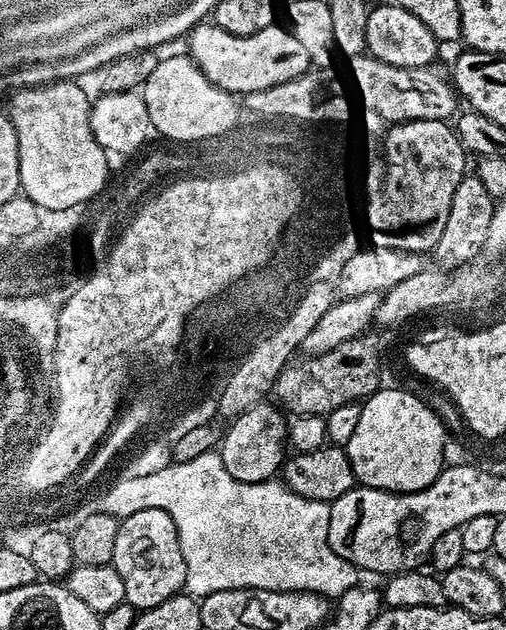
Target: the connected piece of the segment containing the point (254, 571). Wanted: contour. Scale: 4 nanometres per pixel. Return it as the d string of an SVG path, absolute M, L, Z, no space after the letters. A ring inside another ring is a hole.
M217 453L214 458L206 458L206 462L218 462L218 498L190 498L190 502L182 502L182 498L178 498L178 502L170 502L168 511L178 533L180 548L184 552L185 593L207 596L228 588L264 588L307 590L333 599L359 585L358 567L347 558L336 556L328 544L330 503L298 494L282 480L242 483L233 479L228 474L228 468L224 468L221 453ZM174 510L190 510L190 514L174 514Z

